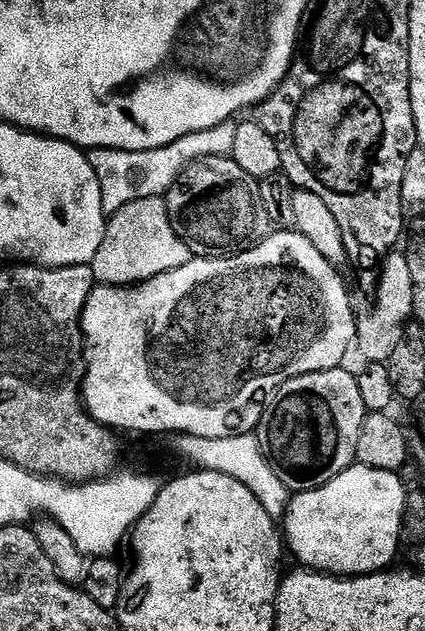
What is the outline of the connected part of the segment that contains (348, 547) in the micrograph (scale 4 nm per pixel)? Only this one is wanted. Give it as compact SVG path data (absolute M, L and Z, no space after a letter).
M354 463L353 467L343 470L331 482L324 484L322 488L316 488L310 492L296 493L290 499L289 506L285 510L283 517L283 540L291 551L297 555L298 565L304 566L306 569L314 572L324 572L326 574L344 574L345 576L368 576L371 572L379 572L390 567L389 563L397 556L397 547L402 547L401 523L403 522L403 514L405 513L405 497L407 495L407 487L401 481L402 477L395 472L387 470L375 470L368 468L359 463Z

